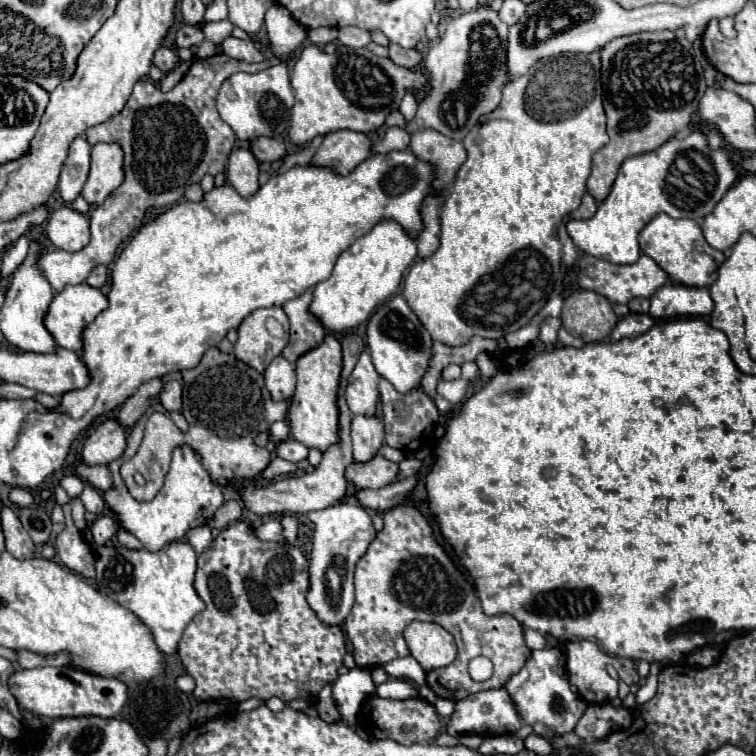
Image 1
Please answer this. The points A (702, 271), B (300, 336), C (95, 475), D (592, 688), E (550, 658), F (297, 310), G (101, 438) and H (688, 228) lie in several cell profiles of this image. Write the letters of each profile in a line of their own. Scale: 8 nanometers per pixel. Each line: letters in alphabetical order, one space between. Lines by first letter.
A H
B F
C
D
E
G

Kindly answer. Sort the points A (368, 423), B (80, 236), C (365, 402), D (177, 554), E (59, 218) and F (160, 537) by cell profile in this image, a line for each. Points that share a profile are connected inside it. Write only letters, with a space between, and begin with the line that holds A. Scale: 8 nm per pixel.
A
B E
C
D
F

